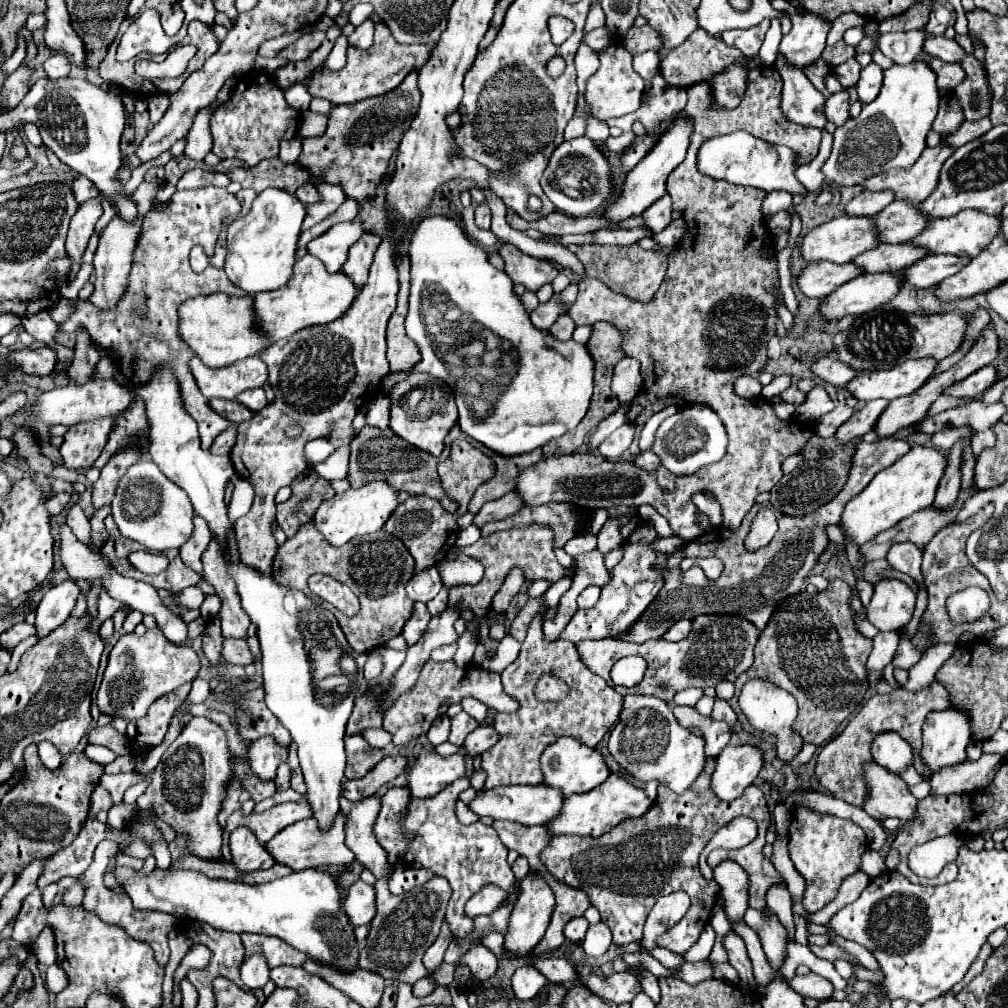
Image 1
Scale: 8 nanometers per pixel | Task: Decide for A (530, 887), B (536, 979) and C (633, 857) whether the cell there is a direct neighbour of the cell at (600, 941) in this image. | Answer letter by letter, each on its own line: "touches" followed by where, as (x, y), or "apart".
A: apart
B: apart
C: touches (609, 930)

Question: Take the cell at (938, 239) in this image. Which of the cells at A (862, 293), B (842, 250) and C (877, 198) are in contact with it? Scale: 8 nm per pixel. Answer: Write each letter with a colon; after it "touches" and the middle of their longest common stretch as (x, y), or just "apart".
A: apart
B: apart
C: apart

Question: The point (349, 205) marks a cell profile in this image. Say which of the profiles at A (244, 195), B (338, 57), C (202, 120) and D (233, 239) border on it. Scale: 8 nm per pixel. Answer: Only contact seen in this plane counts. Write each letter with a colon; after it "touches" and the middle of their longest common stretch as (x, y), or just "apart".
A: apart
B: apart
C: apart
D: touches (299, 238)

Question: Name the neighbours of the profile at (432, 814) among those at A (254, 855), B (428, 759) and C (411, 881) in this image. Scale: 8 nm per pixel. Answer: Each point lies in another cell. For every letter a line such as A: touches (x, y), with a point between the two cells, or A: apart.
A: apart
B: touches (440, 790)
C: touches (420, 867)

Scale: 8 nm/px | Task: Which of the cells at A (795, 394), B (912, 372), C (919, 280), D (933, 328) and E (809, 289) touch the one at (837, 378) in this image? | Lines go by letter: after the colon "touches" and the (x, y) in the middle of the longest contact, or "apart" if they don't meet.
A: apart
B: touches (851, 379)
C: apart
D: touches (845, 362)
E: apart

